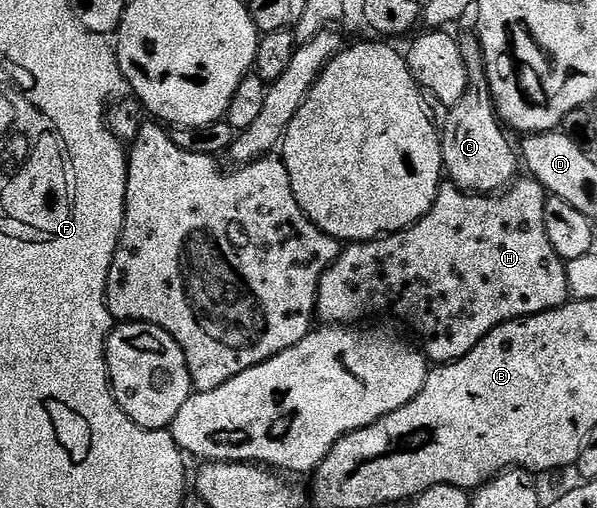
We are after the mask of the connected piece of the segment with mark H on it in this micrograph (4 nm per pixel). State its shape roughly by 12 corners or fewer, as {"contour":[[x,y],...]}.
{"contour":[[441,185],[341,249],[316,318],[389,310],[429,363],[570,298],[545,189]]}

